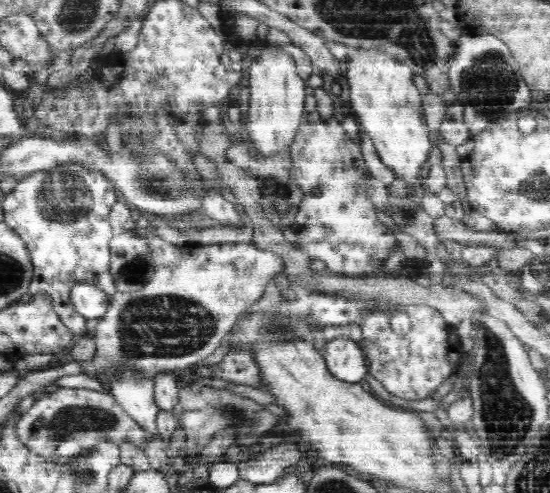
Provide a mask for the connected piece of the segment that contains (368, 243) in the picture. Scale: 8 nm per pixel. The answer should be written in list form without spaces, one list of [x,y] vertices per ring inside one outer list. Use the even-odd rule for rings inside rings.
[[[331,118],[302,122],[290,150],[292,162],[295,162],[295,169],[291,173],[292,181],[296,181],[304,193],[295,215],[299,249],[313,260],[322,260],[329,270],[340,271],[350,277],[373,276],[383,266],[382,262],[399,248],[399,243],[394,230],[378,220],[374,212],[376,208],[368,198],[365,185],[368,172],[360,148],[346,135],[341,123]],[[314,188],[320,188],[320,194],[312,193]]]

